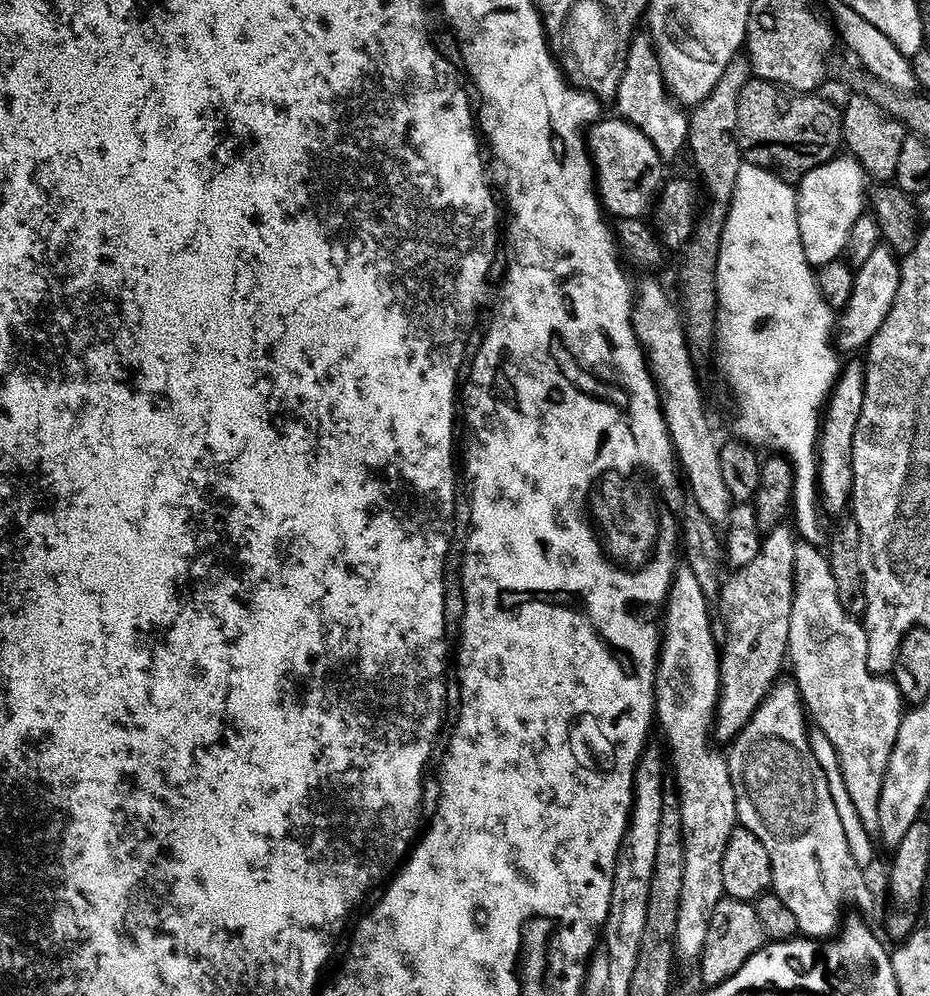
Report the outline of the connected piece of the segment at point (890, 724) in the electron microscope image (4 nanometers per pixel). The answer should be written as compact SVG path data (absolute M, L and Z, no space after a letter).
M880 674L880 704L807 704L806 708L815 727L822 729L836 747L855 815L876 818L884 775L906 713L906 701L895 679Z

